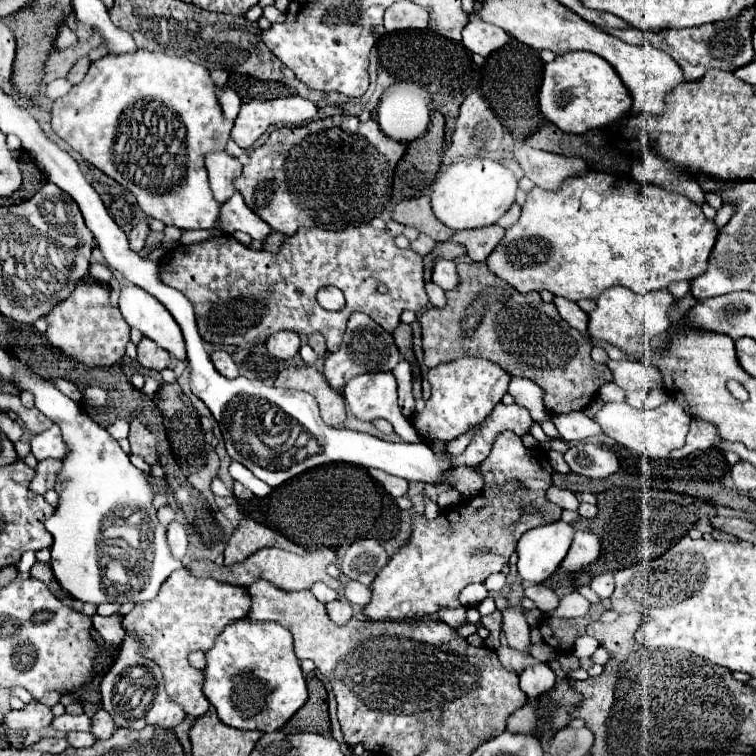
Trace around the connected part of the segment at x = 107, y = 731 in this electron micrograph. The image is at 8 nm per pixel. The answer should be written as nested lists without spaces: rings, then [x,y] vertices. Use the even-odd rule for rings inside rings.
[[[104,709],[96,711],[94,717],[92,717],[92,733],[94,733],[98,739],[110,739],[114,731],[116,731],[116,725],[114,725],[110,713],[106,713]]]

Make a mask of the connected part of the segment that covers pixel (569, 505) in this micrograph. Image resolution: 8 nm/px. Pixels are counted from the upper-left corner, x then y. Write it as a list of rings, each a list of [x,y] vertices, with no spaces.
[[[552,485],[546,492],[547,499],[560,505],[562,509],[578,509],[580,503],[574,493]]]

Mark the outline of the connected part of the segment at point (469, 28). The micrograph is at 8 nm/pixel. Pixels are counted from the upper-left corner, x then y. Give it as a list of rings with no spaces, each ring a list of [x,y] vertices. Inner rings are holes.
[[[470,17],[468,25],[462,31],[462,43],[470,53],[478,53],[482,57],[488,57],[492,51],[504,47],[510,41],[510,35],[492,25],[482,21],[480,17]]]

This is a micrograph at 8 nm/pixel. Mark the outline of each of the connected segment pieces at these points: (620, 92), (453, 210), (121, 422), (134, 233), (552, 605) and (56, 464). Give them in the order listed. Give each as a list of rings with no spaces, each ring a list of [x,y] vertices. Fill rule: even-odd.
[[[570,51],[546,63],[540,87],[540,111],[564,133],[584,135],[592,129],[604,129],[618,123],[632,107],[632,95],[620,81],[618,73],[598,55],[588,51]]]
[[[466,157],[452,163],[432,185],[434,215],[450,229],[476,229],[494,225],[516,201],[518,179],[500,161],[488,157]]]
[[[118,417],[110,427],[106,427],[106,431],[116,437],[116,439],[124,439],[128,437],[128,431],[130,431],[130,423],[124,419],[124,417]]]
[[[144,219],[144,221],[140,221],[138,225],[134,225],[134,229],[132,229],[132,231],[130,231],[130,235],[128,235],[128,239],[130,239],[130,247],[132,247],[134,251],[142,251],[148,231],[150,231],[150,225],[148,225],[148,221],[146,221],[146,219]]]
[[[546,585],[526,587],[526,597],[532,599],[542,613],[554,611],[554,609],[560,605],[560,597],[558,597],[550,587],[546,587]]]
[[[56,459],[40,461],[36,467],[36,475],[30,483],[30,491],[36,495],[44,495],[46,491],[50,491],[56,485],[56,477],[58,477],[60,469],[62,469],[62,463]]]

